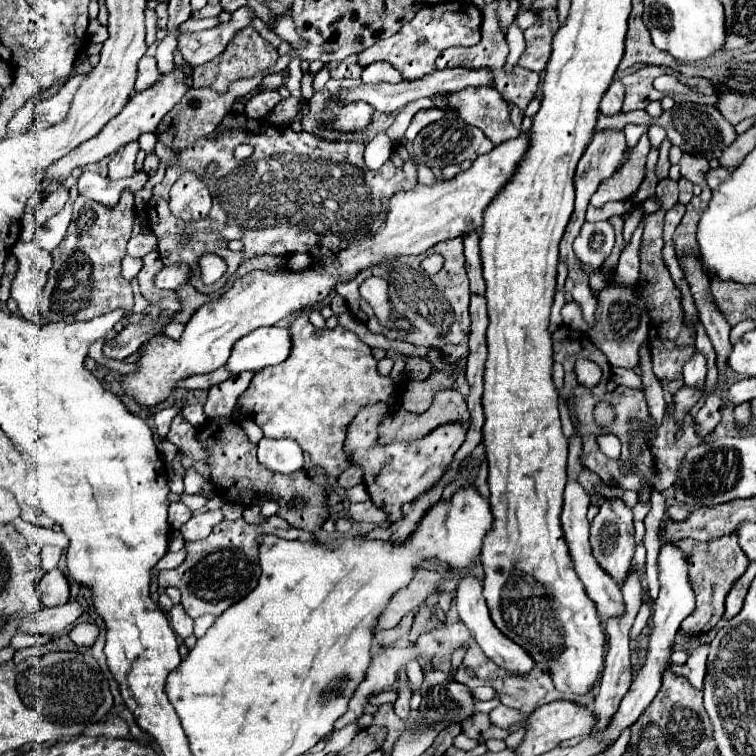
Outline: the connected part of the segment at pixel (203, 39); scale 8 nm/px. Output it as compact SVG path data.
M241 6L237 8L233 14L233 18L225 24L219 24L211 30L203 30L203 32L191 32L191 34L181 34L179 36L179 50L183 52L183 58L191 64L191 66L201 66L205 62L211 62L213 58L217 58L227 44L231 42L231 38L245 26L251 26L255 16L255 10L249 6Z

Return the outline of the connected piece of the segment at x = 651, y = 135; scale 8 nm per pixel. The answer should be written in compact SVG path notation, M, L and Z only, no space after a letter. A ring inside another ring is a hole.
M653 126L647 130L647 138L651 142L651 148L659 148L659 144L665 140L665 130L661 126Z

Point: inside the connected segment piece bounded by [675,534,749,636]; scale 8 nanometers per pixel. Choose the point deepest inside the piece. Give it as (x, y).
(715, 566)

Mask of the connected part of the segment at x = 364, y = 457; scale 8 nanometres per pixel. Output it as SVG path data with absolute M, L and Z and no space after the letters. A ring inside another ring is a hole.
M377 402L375 406L359 408L357 416L347 426L347 438L343 450L347 452L351 464L363 470L363 484L367 486L371 502L387 514L389 522L395 522L403 516L401 514L403 502L415 500L443 476L443 472L451 464L453 454L465 442L467 428L461 422L447 422L437 426L419 440L391 442L381 446L377 444L377 438L379 438L379 426L389 416L387 408L389 408L387 402Z

